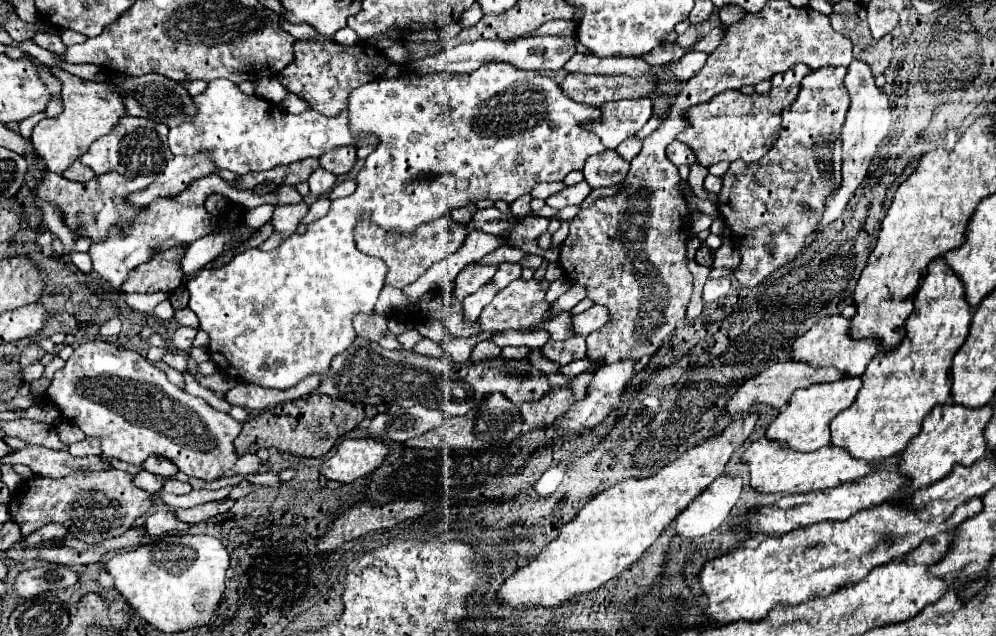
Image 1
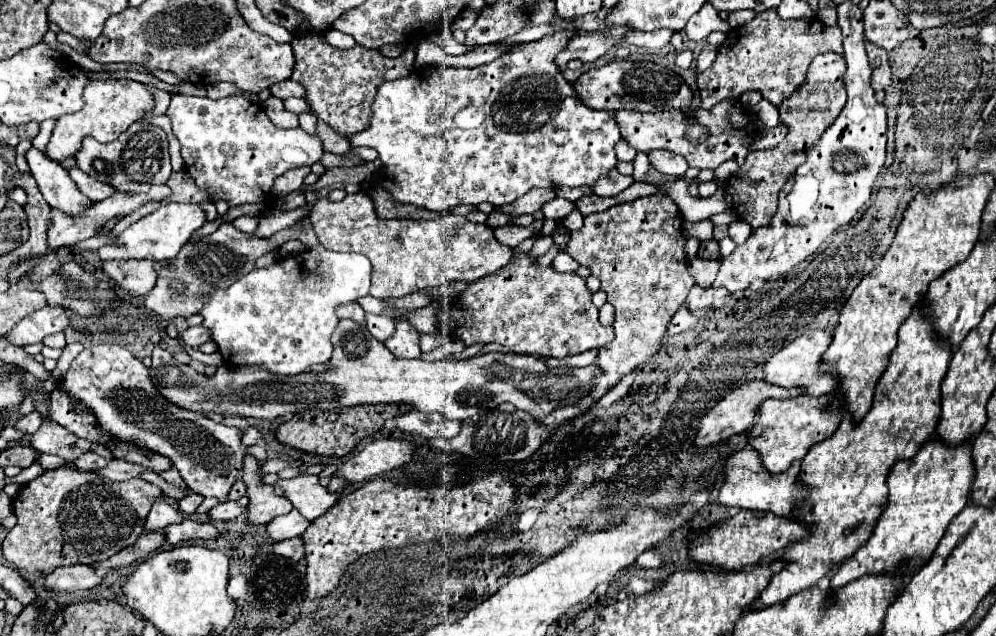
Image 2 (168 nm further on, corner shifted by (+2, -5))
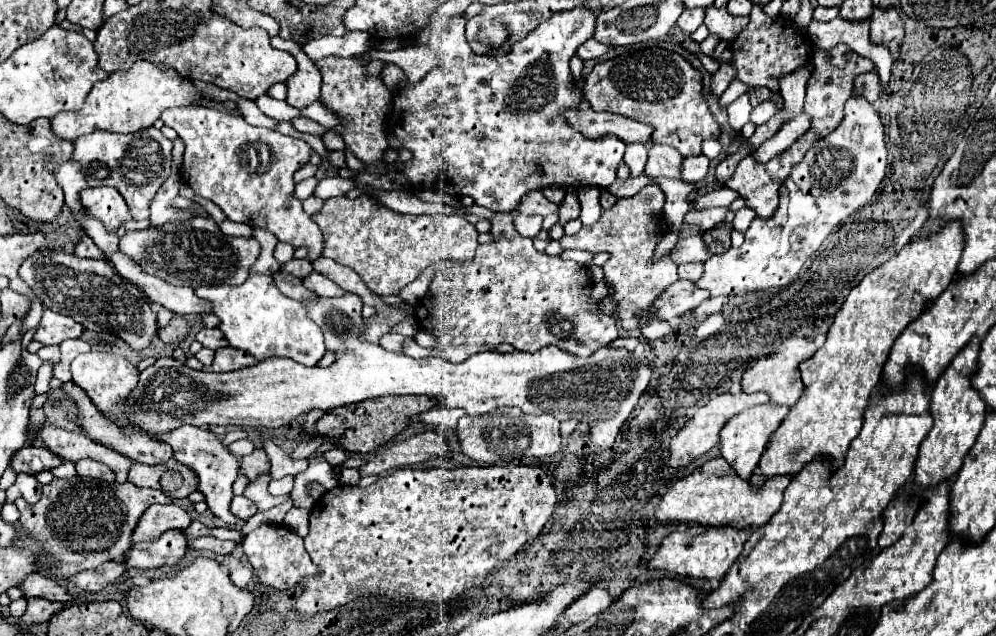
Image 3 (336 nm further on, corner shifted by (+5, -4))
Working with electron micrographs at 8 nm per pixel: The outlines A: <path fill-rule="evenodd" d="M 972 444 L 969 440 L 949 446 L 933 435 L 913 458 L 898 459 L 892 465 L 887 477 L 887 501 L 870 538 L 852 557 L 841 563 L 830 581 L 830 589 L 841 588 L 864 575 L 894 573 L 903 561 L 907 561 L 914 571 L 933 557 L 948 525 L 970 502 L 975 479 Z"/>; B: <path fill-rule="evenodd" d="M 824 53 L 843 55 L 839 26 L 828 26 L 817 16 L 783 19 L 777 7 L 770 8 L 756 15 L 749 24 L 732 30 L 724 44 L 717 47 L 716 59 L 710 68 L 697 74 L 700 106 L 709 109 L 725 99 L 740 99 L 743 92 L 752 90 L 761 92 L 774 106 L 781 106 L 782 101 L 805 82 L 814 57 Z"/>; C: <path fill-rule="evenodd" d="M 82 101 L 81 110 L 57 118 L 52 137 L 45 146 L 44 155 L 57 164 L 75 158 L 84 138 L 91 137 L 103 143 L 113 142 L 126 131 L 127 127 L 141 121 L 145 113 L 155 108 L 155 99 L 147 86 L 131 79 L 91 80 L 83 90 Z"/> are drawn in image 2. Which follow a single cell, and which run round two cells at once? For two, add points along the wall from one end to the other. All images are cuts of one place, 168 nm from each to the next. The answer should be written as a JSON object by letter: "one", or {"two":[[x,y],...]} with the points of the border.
{"A":"one","B":"one","C":"one"}

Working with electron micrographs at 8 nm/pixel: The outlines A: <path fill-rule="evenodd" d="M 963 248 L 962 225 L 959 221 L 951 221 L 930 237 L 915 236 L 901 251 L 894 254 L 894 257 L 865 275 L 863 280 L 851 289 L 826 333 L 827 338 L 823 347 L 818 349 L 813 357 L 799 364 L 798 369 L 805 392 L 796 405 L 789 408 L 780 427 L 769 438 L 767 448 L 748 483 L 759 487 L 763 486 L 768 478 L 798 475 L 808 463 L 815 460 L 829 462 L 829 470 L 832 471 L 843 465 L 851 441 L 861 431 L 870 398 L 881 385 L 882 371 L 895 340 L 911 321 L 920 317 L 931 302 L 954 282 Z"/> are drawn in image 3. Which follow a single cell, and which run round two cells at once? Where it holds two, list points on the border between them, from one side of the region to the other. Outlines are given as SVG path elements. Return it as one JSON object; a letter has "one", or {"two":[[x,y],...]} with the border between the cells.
{"A":"one"}

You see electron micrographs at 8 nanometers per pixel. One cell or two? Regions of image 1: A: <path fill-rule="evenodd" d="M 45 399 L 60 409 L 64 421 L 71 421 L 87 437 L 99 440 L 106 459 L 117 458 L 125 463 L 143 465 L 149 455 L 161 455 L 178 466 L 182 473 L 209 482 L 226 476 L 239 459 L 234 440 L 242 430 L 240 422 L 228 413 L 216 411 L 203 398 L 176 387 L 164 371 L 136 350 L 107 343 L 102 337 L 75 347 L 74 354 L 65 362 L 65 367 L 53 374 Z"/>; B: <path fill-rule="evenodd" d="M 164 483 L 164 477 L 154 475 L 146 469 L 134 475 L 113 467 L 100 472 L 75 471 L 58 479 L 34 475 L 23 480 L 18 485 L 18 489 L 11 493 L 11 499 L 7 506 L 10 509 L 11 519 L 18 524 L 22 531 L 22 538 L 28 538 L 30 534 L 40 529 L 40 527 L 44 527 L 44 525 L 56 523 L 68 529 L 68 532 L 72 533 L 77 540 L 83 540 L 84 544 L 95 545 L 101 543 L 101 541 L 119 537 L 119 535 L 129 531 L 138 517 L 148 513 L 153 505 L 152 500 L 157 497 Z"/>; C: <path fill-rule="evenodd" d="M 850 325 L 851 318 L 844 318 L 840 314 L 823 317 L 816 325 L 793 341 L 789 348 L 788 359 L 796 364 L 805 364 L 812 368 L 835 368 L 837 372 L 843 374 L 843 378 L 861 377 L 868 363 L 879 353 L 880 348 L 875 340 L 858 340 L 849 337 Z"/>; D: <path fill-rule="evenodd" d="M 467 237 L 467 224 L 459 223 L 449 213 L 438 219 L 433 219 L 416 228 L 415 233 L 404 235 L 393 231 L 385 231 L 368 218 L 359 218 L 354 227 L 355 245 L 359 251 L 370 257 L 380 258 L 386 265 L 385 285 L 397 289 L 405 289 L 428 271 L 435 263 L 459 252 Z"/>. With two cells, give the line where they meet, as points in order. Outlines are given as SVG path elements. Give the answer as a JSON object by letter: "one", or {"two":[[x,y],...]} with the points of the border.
{"A":"one","B":{"two":[[133,475],[132,480],[144,491],[154,496]]},"C":"one","D":"one"}

